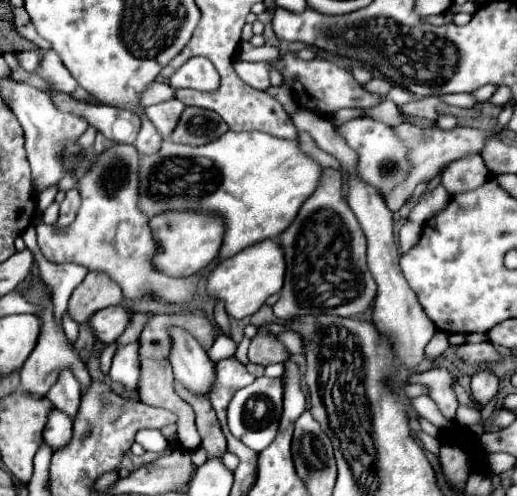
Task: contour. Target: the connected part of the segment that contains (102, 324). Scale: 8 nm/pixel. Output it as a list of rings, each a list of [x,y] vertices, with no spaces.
[[[123,307],[101,309],[89,319],[93,337],[103,345],[109,345],[111,341],[115,341],[125,331],[127,323],[129,323],[129,317]]]

